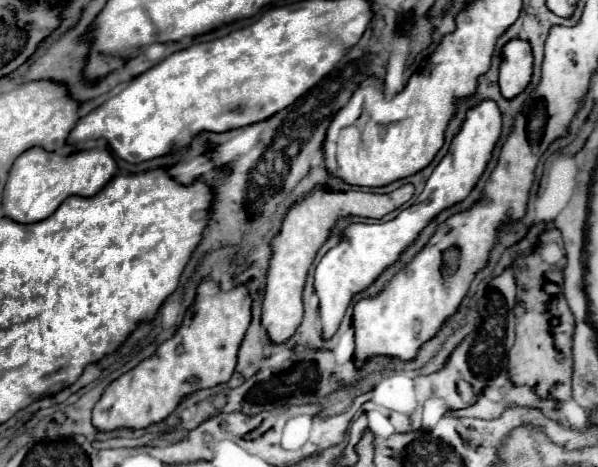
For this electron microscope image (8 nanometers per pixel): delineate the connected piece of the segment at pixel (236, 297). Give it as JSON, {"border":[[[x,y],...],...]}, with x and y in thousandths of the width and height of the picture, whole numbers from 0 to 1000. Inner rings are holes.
{"border":[[[339,595],[336,608],[329,612],[329,634],[323,651],[313,660],[306,694],[296,702],[296,711],[283,728],[276,728],[256,762],[236,771],[222,792],[202,801],[176,831],[172,848],[156,874],[156,912],[162,921],[246,916],[256,904],[276,899],[313,844],[380,818],[396,784],[396,749],[416,702],[416,690],[420,690],[420,634],[410,612],[393,612],[383,625],[373,625],[356,595]]]}

